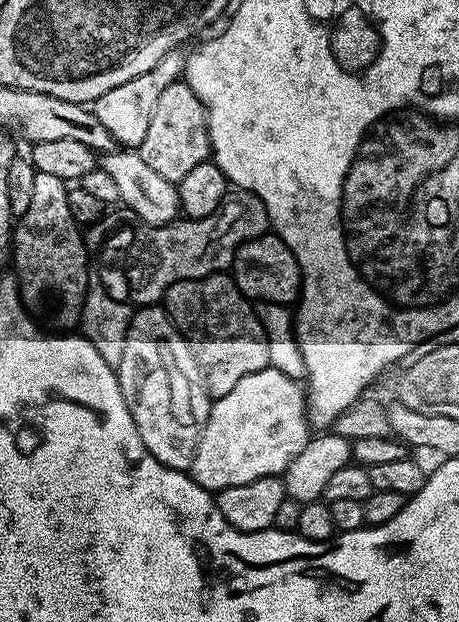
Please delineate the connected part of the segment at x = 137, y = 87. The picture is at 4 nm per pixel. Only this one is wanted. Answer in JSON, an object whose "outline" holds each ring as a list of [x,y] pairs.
{"outline":[[[175,52],[164,56],[152,72],[144,72],[144,76],[136,76],[136,80],[128,80],[128,84],[119,84],[104,96],[100,96],[92,103],[92,109],[96,120],[112,132],[115,143],[122,148],[140,148],[144,144],[144,136],[148,136],[148,124],[152,121],[152,112],[156,112],[156,100],[168,84],[179,81],[186,69],[186,58],[181,53]]]}

